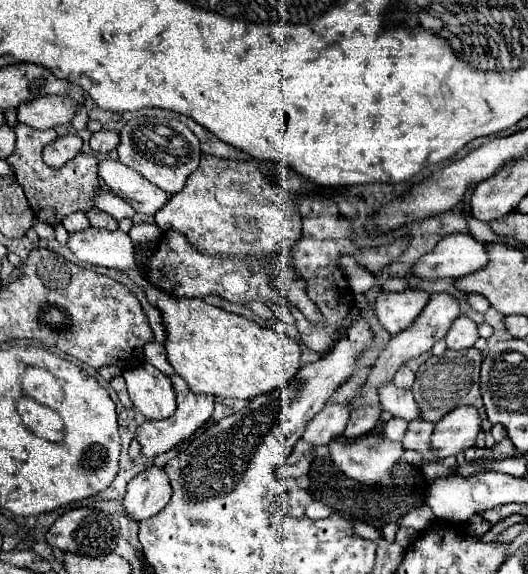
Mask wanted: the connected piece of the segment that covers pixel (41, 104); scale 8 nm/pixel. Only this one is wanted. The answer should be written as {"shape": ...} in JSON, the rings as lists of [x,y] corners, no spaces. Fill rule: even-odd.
{"shape":[[[44,96],[22,102],[16,114],[18,114],[18,122],[38,130],[46,130],[58,124],[68,124],[76,114],[76,106],[78,102],[64,96]]]}

